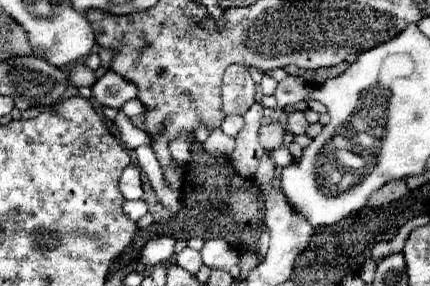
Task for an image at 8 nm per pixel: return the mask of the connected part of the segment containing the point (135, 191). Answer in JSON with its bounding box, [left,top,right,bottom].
[120,166,142,198]

